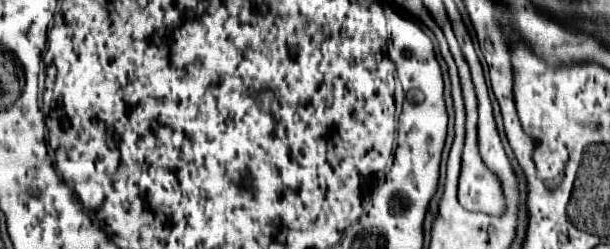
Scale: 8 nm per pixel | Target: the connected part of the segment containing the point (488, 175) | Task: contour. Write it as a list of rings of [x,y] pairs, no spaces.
[[[451,46],[451,52],[453,52],[453,58],[455,58],[457,68],[459,68],[465,106],[467,106],[467,138],[465,138],[463,168],[461,168],[461,178],[459,178],[459,202],[467,210],[483,212],[483,214],[491,214],[491,216],[501,216],[501,212],[505,212],[505,194],[501,192],[501,180],[497,180],[497,176],[487,168],[487,164],[483,162],[483,158],[479,154],[479,144],[477,144],[477,96],[475,96],[475,86],[473,86],[473,80],[471,80],[469,64],[467,64],[459,46]]]

